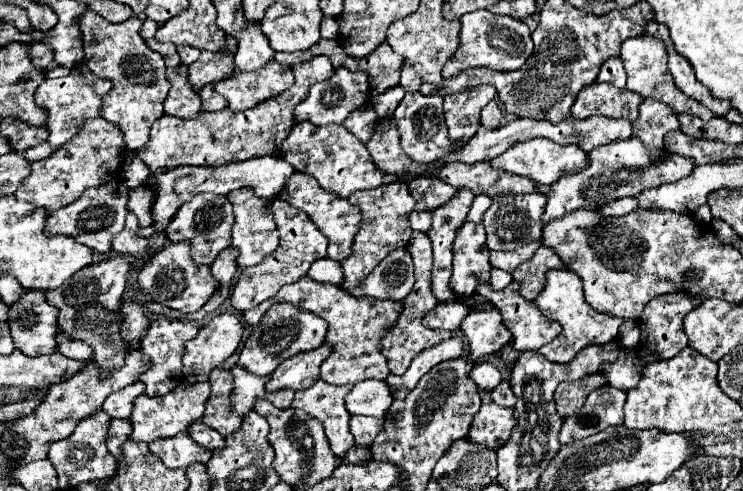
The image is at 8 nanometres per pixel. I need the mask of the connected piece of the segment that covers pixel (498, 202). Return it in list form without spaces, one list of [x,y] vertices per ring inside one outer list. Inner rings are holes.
[[[516,194],[516,196],[494,196],[492,206],[484,214],[484,228],[486,228],[486,246],[490,250],[516,250],[532,240],[542,238],[542,224],[540,216],[544,212],[544,194]]]

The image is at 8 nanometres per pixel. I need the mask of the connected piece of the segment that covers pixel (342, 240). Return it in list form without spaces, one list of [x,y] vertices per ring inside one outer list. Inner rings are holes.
[[[296,172],[292,176],[292,180],[286,184],[284,192],[280,192],[280,198],[286,198],[288,204],[292,204],[294,208],[300,208],[302,212],[308,214],[308,218],[318,226],[318,230],[330,240],[328,244],[328,256],[332,260],[344,260],[350,256],[350,248],[352,248],[352,240],[360,228],[360,208],[352,206],[348,202],[348,198],[342,198],[338,194],[326,192],[324,188],[320,188],[320,184],[316,184],[316,180],[312,180],[310,176],[304,176],[300,172]]]

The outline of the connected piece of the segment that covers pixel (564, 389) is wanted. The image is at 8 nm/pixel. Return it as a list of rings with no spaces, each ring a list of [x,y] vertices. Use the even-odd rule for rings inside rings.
[[[590,374],[582,380],[576,380],[576,382],[558,384],[558,388],[554,392],[554,402],[556,402],[558,414],[562,418],[568,418],[568,416],[580,412],[580,408],[586,402],[588,392],[602,386],[602,384],[606,384],[606,382],[604,382],[604,376],[600,376],[600,374]]]

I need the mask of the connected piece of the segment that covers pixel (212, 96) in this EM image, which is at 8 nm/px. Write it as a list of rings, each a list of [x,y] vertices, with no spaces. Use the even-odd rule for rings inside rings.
[[[204,88],[204,90],[200,90],[198,94],[200,94],[200,98],[202,98],[202,110],[216,112],[216,110],[222,110],[222,108],[228,106],[226,100],[224,100],[220,94],[216,94],[212,88]]]

